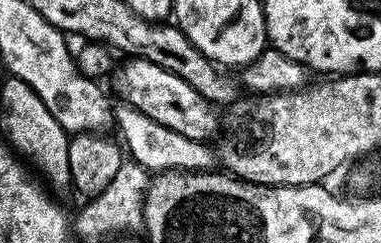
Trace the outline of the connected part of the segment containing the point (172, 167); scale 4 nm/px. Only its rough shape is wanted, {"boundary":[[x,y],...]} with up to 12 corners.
{"boundary":[[116,102],[113,123],[126,154],[148,172],[209,171],[206,142],[157,125]]}

